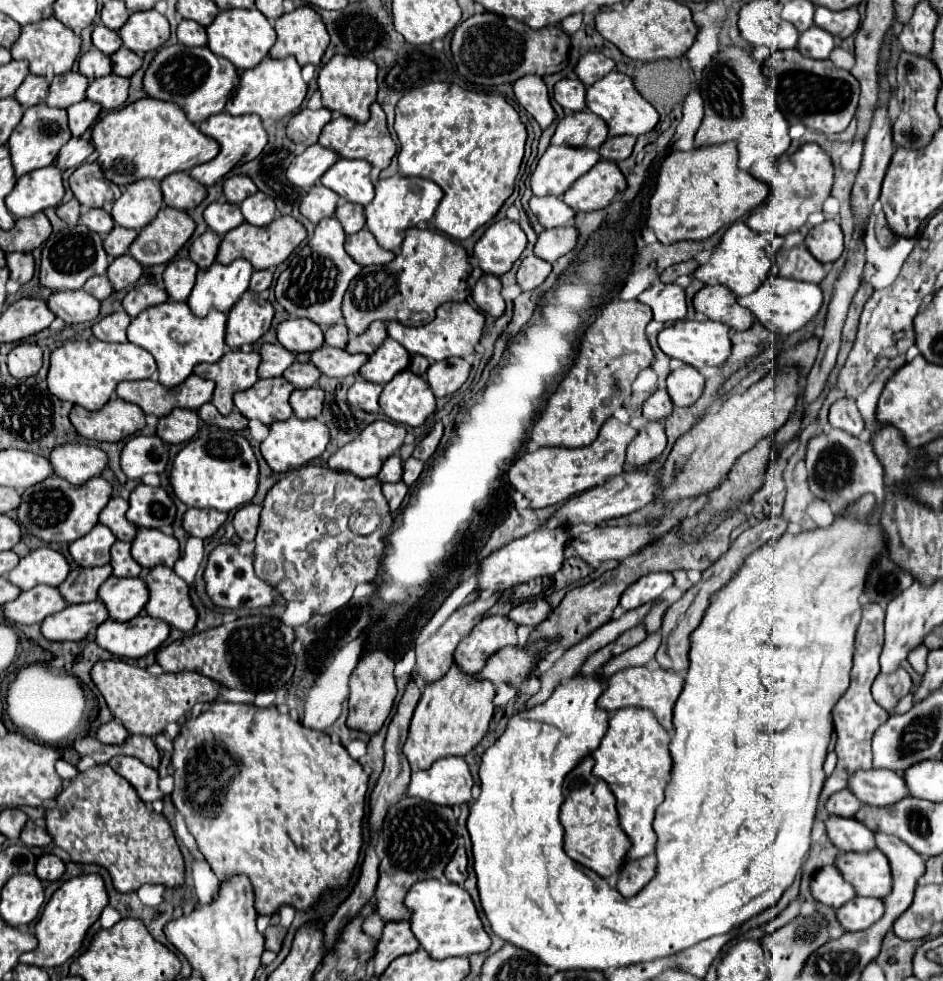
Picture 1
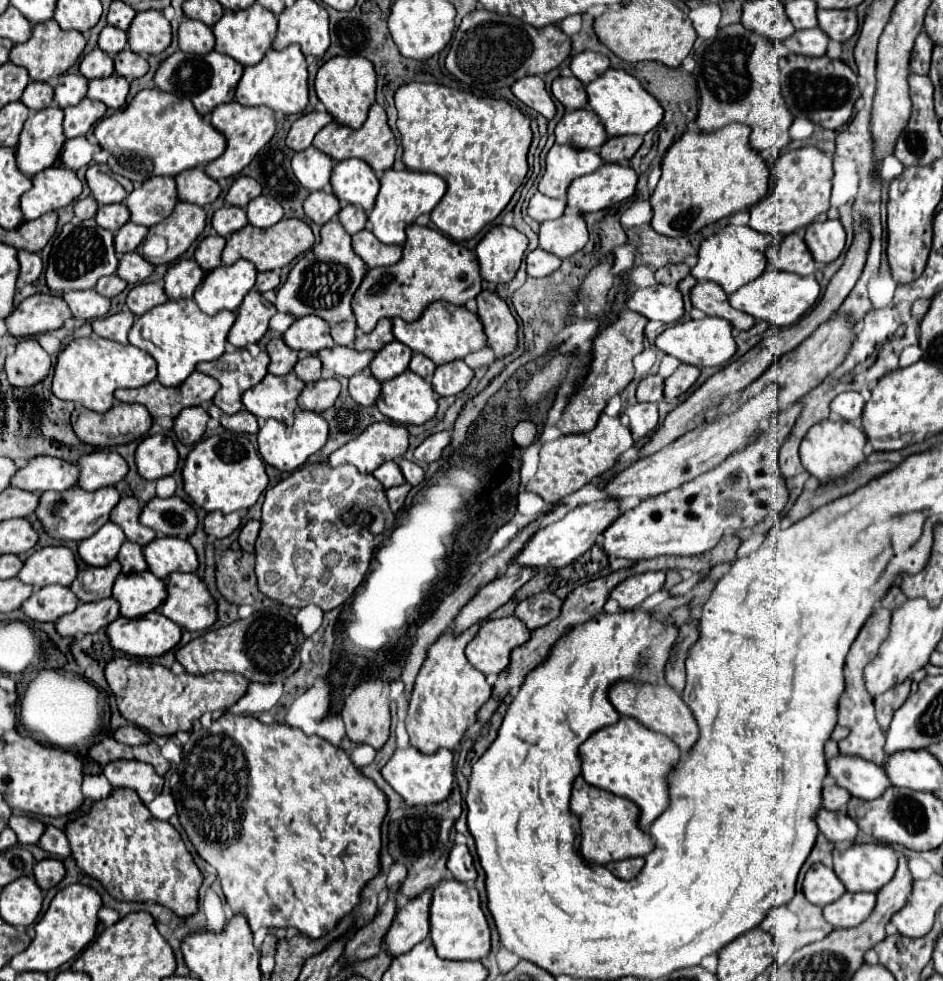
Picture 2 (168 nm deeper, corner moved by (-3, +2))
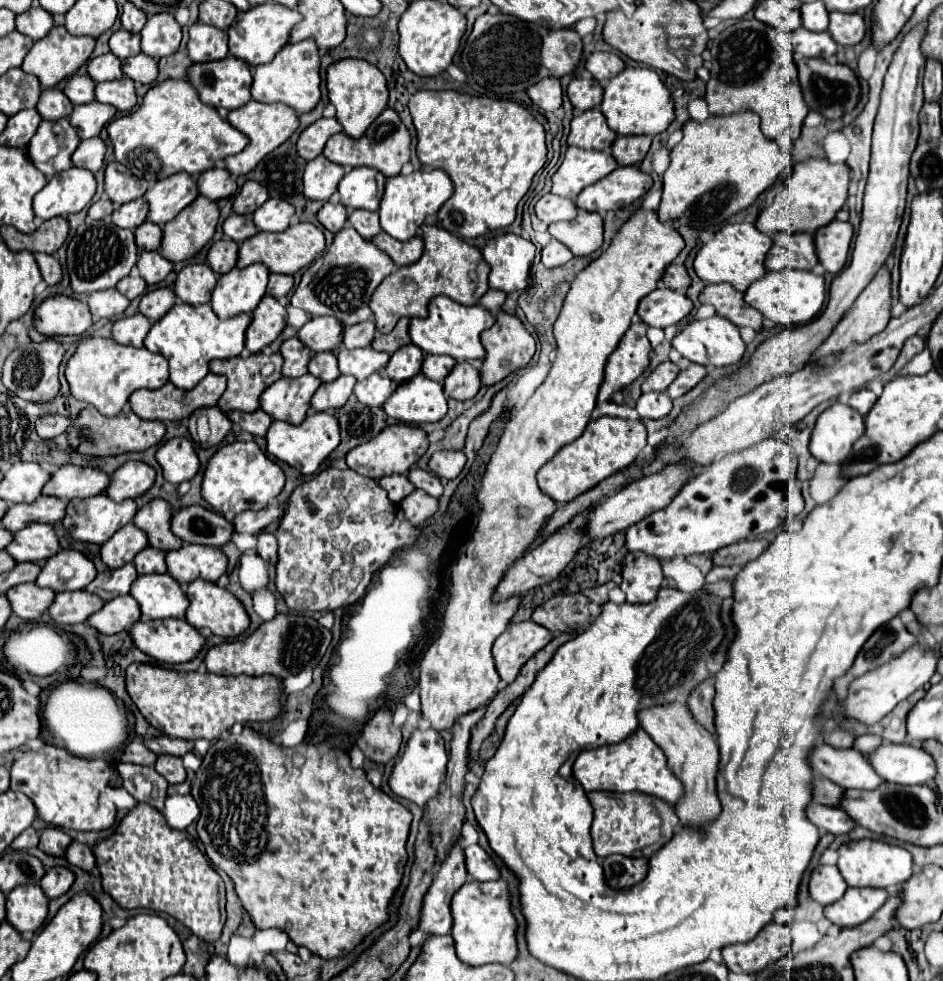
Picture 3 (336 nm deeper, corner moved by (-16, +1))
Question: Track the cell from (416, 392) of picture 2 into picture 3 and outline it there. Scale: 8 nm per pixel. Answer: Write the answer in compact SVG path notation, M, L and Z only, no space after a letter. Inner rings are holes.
M418 373L402 383L384 403L384 411L402 423L434 423L446 415L442 383Z

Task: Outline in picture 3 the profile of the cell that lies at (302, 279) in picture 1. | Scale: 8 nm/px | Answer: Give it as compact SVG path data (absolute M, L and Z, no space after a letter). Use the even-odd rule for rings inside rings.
M350 225L336 233L330 249L318 257L302 275L290 305L304 309L308 315L332 315L344 323L344 327L368 321L372 311L368 307L374 289L384 277L394 271L394 261L382 253L372 241L362 239Z

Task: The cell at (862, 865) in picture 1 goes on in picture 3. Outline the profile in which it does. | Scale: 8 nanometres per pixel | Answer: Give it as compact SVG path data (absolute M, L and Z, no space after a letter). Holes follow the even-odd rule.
M860 839L860 841L848 841L838 849L838 869L844 877L844 881L850 887L882 887L882 889L894 889L910 879L912 875L912 855L900 847L890 845L880 839Z

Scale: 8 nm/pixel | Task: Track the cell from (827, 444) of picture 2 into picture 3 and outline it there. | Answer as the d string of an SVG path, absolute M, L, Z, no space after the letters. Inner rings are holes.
M836 401L820 413L810 437L810 453L818 461L840 463L848 457L852 443L864 435L862 415Z

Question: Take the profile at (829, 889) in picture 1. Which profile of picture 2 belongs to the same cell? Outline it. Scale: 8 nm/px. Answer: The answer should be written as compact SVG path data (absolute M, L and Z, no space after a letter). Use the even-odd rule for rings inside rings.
M815 864L807 870L805 882L803 882L803 894L807 896L807 900L811 904L817 904L823 908L823 906L839 900L845 892L847 892L847 888L837 878L833 868L829 868L825 864Z

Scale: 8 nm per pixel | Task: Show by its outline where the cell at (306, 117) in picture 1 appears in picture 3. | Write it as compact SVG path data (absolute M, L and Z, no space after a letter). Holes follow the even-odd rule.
M332 117L332 119L318 119L316 123L312 123L310 127L306 127L306 129L300 133L300 139L298 139L298 145L296 145L298 155L300 155L304 161L316 159L316 157L322 153L326 141L328 141L332 135L340 133L340 131L342 131L342 127L340 127L340 123L338 123L334 117Z

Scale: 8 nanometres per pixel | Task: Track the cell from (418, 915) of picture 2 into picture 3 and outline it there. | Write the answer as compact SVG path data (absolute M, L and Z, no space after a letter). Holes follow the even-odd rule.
M454 843L448 851L448 857L440 863L440 871L436 873L422 905L422 917L420 917L420 931L434 933L434 935L446 935L452 927L452 915L450 915L450 899L452 895L466 883L468 871L464 865L464 851L460 849L460 843Z

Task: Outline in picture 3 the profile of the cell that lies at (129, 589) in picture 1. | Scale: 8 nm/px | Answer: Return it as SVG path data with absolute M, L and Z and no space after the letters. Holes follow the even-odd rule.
M168 573L164 575L142 575L134 581L132 585L132 597L140 603L140 609L142 609L142 615L146 619L184 619L186 615L186 609L188 609L188 597L186 593L182 591L182 587L174 581L174 577L170 577Z

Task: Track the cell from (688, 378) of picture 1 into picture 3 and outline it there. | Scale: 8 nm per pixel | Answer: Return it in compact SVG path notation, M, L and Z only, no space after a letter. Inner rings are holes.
M690 363L690 365L688 365L688 369L680 371L680 373L678 373L678 377L672 381L672 385L668 387L668 395L670 395L672 399L676 399L676 397L684 395L684 393L686 393L686 391L690 391L696 383L700 383L704 375L706 375L706 369L704 369L702 365Z

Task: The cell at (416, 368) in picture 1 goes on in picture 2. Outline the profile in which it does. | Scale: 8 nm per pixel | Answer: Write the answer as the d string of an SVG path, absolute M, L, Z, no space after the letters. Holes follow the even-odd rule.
M413 354L411 362L409 362L409 370L413 370L413 372L419 374L419 376L423 376L425 380L429 380L429 378L433 376L435 368L437 368L437 366L435 366L425 354Z

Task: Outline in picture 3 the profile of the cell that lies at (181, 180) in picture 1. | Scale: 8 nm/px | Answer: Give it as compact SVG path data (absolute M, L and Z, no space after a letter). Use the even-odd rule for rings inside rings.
M208 169L204 173L200 173L198 177L198 191L200 195L218 201L218 199L226 199L230 195L236 193L236 181L234 177L226 171L226 169Z

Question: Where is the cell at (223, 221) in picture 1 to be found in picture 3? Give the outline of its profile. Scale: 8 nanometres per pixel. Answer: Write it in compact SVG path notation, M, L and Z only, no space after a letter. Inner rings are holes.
M232 213L232 215L224 221L224 233L226 233L232 241L242 243L242 241L250 239L252 235L256 235L258 229L256 229L256 225L252 223L250 217L244 217L244 215L236 215L236 213Z

